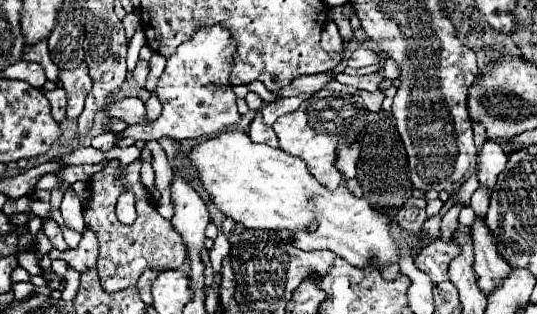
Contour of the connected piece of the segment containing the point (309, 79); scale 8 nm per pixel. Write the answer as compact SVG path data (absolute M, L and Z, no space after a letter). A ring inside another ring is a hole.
M316 74L316 76L302 76L302 78L296 78L290 86L286 88L280 88L280 96L296 96L296 94L302 94L302 92L318 92L324 88L326 82L330 82L334 78L334 74Z

